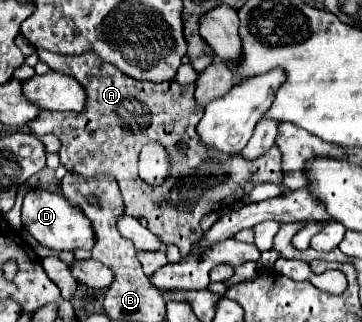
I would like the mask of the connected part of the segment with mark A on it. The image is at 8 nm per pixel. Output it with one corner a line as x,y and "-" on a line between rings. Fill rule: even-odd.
39,50
37,54
39,54
39,60
45,62
51,70
69,74
77,82
83,84
83,88
87,92
87,106
85,106
85,112
81,112
81,114
45,110
45,112
41,112
41,116
37,120
33,120
29,124
31,132
35,136
55,134
61,140
59,156
61,156
61,164
69,172
81,174
81,176
93,176
99,172
113,174
115,180
119,182
119,188
121,188
121,194
125,200
125,212
133,218
147,220
149,230
153,234
157,234
165,244
177,246
183,258
191,254
191,250
197,246
197,242
203,236
203,230
199,226
199,220
203,216
239,202
259,182
281,182
281,152
277,150
277,146
273,146
267,154
263,154
255,162
245,160
241,154
229,156
229,154
221,154
219,150
209,150
207,146
201,146
201,140
197,138
195,128
197,128
197,122
201,120
203,106
197,106
197,102
193,98
195,84
177,84
173,80
159,82
159,84
139,82
139,80
133,80
133,78
121,74
121,70
117,70
117,66
109,66
107,62
101,62
101,58
97,58
93,52
85,52
79,56
61,56
61,54
-
151,140
161,142
167,148
169,158
171,158
171,170
173,170
171,178
167,178
165,184
161,184
161,186
149,186
137,176
139,152
141,152
143,144
147,144

